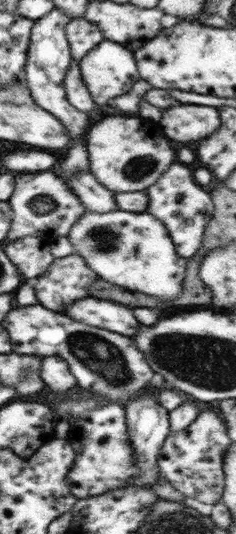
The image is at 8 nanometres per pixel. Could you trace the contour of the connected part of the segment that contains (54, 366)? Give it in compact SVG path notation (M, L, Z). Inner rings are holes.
M46 355L40 356L40 361L42 361L40 377L53 392L65 394L76 388L76 378L64 359L58 358L58 355Z

